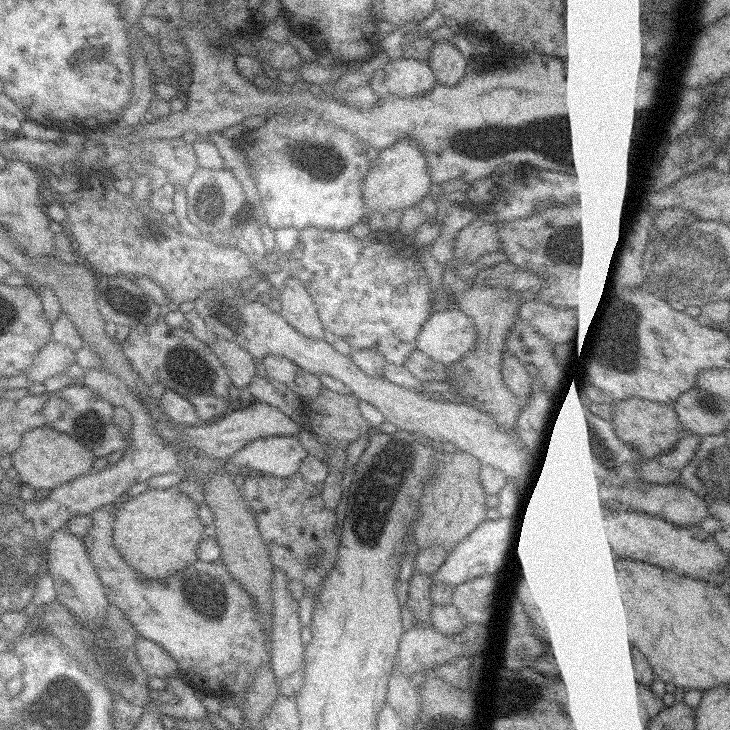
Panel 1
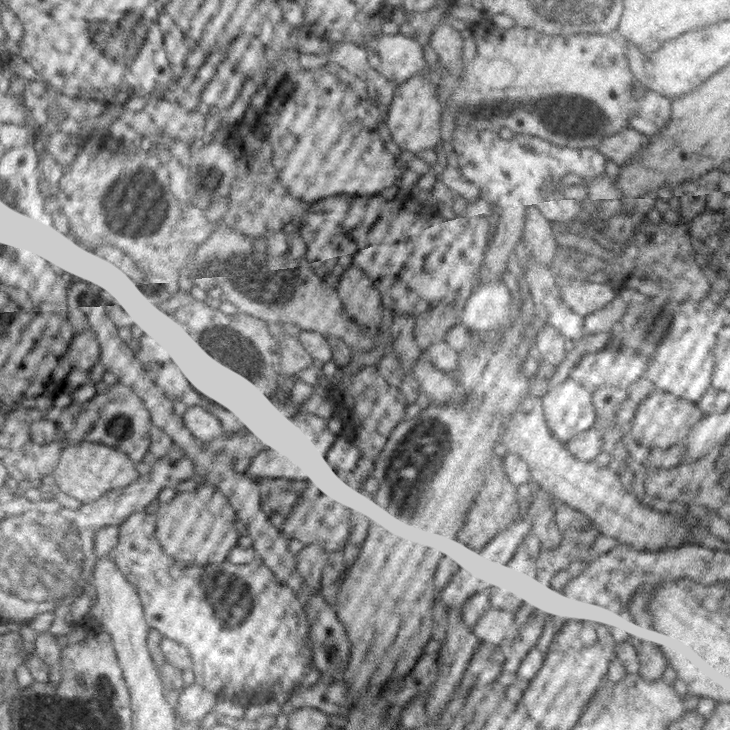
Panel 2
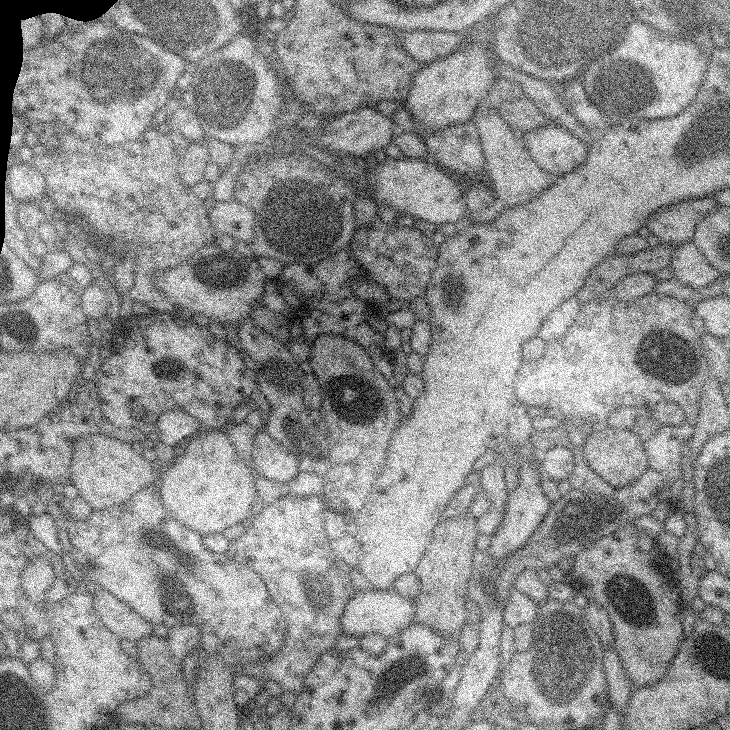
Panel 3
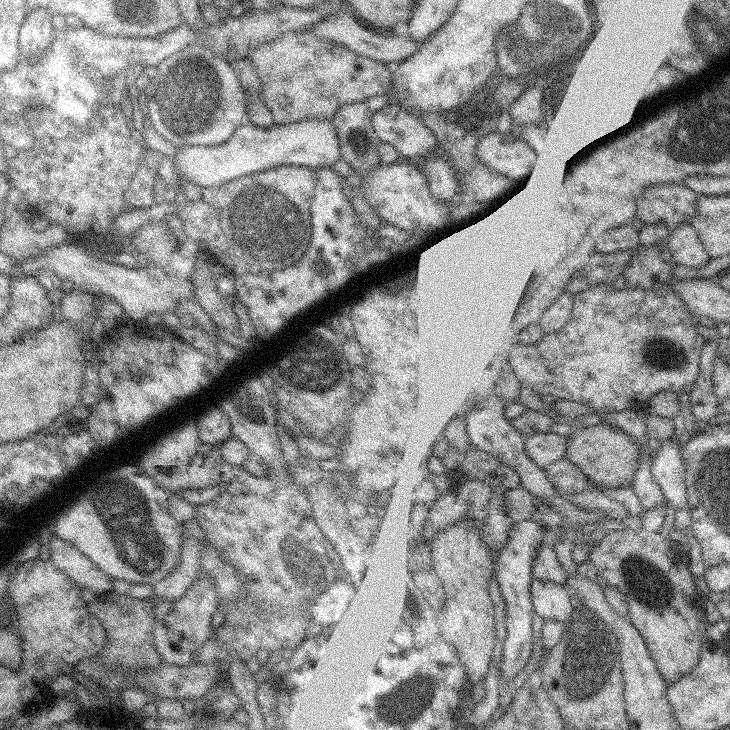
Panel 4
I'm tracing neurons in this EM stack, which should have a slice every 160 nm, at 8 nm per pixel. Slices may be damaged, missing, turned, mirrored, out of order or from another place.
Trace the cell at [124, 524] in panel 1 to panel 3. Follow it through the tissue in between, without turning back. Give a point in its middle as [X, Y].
[210, 489]

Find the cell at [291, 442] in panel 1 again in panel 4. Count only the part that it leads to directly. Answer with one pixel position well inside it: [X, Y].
[215, 426]

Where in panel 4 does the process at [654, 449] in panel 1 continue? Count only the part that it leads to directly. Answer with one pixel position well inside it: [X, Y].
[605, 457]

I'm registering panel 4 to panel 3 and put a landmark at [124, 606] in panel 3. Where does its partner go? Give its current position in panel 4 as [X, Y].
[94, 565]

